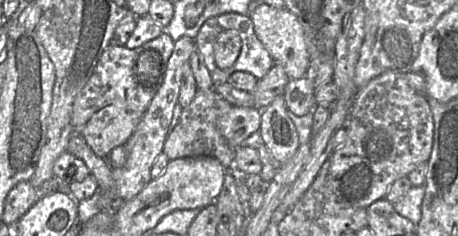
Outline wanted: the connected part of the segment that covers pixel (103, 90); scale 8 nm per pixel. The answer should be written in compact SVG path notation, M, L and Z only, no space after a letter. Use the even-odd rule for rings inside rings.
M165 32L135 49L128 49L125 45L110 45L99 58L93 73L73 103L73 134L80 133L94 113L109 105L143 115L162 85L173 47L174 41Z

